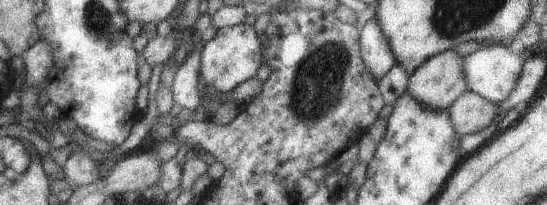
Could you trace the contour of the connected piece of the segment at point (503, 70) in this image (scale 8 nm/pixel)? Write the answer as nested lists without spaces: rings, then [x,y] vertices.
[[[492,44],[478,48],[476,52],[465,55],[462,58],[462,72],[464,72],[464,80],[466,80],[466,88],[468,91],[490,100],[492,103],[500,104],[502,100],[506,100],[510,96],[510,92],[514,90],[516,82],[522,73],[524,58],[512,53],[509,47],[505,45]]]

